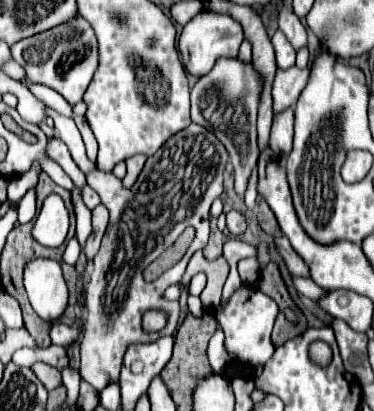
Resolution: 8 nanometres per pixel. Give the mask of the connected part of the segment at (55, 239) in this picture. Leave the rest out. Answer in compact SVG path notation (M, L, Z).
M60 195L46 197L36 225L32 229L32 237L44 247L60 247L66 239L70 226L70 215Z

